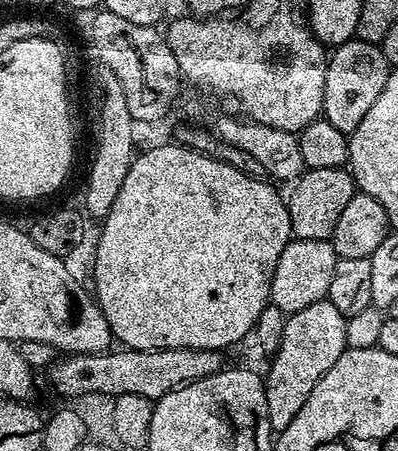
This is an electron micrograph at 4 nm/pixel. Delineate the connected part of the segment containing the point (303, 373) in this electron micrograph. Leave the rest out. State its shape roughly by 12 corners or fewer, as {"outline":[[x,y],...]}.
{"outline":[[327,298],[287,318],[264,375],[271,432],[288,429],[347,349]]}

